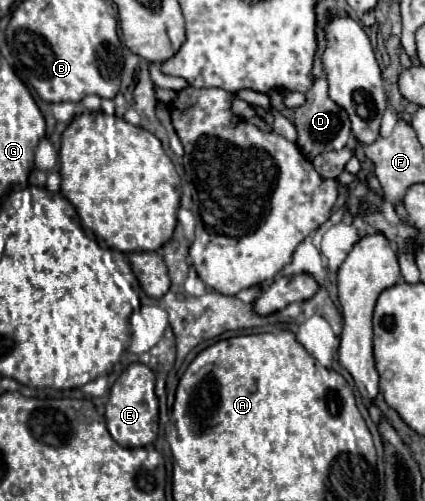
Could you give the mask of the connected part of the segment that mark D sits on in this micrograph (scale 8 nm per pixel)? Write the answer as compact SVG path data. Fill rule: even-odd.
M316 79L304 95L306 95L306 103L294 111L294 127L298 131L296 143L298 143L300 151L304 153L304 157L308 157L308 161L312 161L320 153L340 151L342 147L346 147L346 143L350 139L350 121L348 121L348 115L340 109L340 105L336 105L328 97L326 79Z

